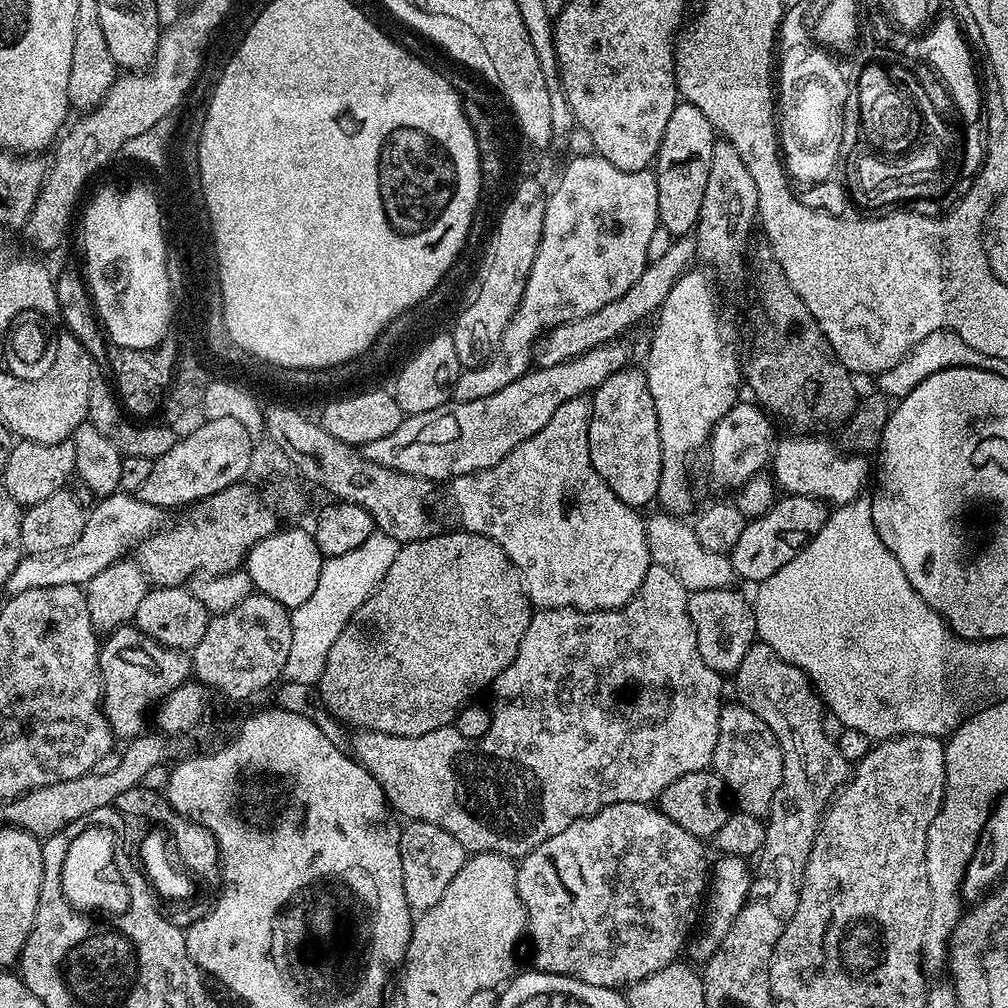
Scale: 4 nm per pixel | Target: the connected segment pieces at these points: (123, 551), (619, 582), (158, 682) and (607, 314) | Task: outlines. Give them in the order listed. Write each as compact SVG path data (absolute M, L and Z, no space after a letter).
M117 490L111 496L97 499L87 513L82 538L78 538L78 542L65 546L63 550L50 550L50 554L21 556L18 566L14 566L14 574L10 574L10 578L2 585L3 591L8 596L17 596L22 594L22 590L34 590L42 586L87 586L94 574L102 574L106 566L125 557L141 540L161 531L165 523L164 516L165 513L158 506L142 502L136 494Z
M587 395L562 402L538 434L526 438L502 462L470 474L453 476L452 508L466 532L485 536L501 548L520 571L524 592L537 609L577 608L583 612L620 608L642 586L652 556L646 546L645 517L622 502L602 482L590 462L588 427L592 406Z
M131 623L107 633L100 645L100 687L104 713L112 727L113 737L127 742L143 733L144 715L151 713L178 686L189 683L193 675L189 653L176 648L161 648Z
M691 235L675 237L670 247L662 254L662 258L649 260L644 267L642 278L638 278L638 282L634 282L634 286L630 286L630 290L626 290L622 298L614 298L614 302L602 306L602 310L594 310L594 314L586 314L586 318L562 322L538 337L536 343L532 345L535 367L565 364L568 360L586 354L586 350L594 350L594 346L608 344L611 340L620 340L627 328L634 327L639 320L646 319L648 315L651 317L659 309L666 294L670 294L670 286L678 282L683 272L689 271L691 264L688 263L692 259L695 261L697 256L696 242Z

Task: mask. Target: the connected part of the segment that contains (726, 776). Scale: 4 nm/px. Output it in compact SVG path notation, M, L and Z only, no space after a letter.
M739 702L725 703L718 720L718 742L710 765L720 776L725 789L736 799L735 807L746 814L767 817L772 799L786 771L786 752L781 737L772 733L770 726Z

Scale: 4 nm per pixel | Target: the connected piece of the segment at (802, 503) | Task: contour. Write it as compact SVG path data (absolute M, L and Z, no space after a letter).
M781 495L760 516L753 516L747 521L738 534L738 542L730 550L730 559L737 577L741 581L759 582L770 578L770 574L778 574L790 558L794 558L809 542L816 537L818 530L826 526L830 515L829 505L823 500L815 500L809 496Z

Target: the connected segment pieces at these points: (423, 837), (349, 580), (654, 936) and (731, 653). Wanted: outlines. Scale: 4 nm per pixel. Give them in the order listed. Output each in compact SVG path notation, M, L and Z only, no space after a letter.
M421 820L407 821L400 829L400 853L402 854L402 886L404 902L411 906L413 913L428 912L435 906L442 894L446 894L446 886L454 882L454 874L462 870L466 853L462 842L446 834L438 826L430 826L430 822Z
M379 530L370 534L358 550L350 550L341 556L330 556L324 560L318 586L314 594L297 608L291 609L292 633L290 634L290 655L286 658L283 679L292 684L319 685L320 675L326 666L326 654L334 646L338 634L346 630L350 618L370 598L370 594L386 578L386 570L394 563L401 541L390 538Z
M618 802L598 810L592 816L583 816L570 826L566 826L562 834L554 834L554 838L546 838L542 846L530 850L519 861L516 870L516 889L522 898L524 909L528 912L526 932L529 937L532 935L532 960L536 963L533 964L535 971L569 976L578 982L586 982L590 986L620 990L625 986L637 984L642 978L673 963L679 957L676 955L679 952L681 955L685 951L686 941L698 920L698 909L701 907L702 897L710 883L710 859L708 860L700 844L703 844L701 837L682 830L678 822L670 822L670 818L666 818L666 814L661 812L659 807L638 802Z
M735 587L698 590L688 597L690 622L698 638L698 654L702 654L702 662L706 662L710 670L721 674L735 673L742 658L746 658L746 650L758 640L753 601L736 591Z

